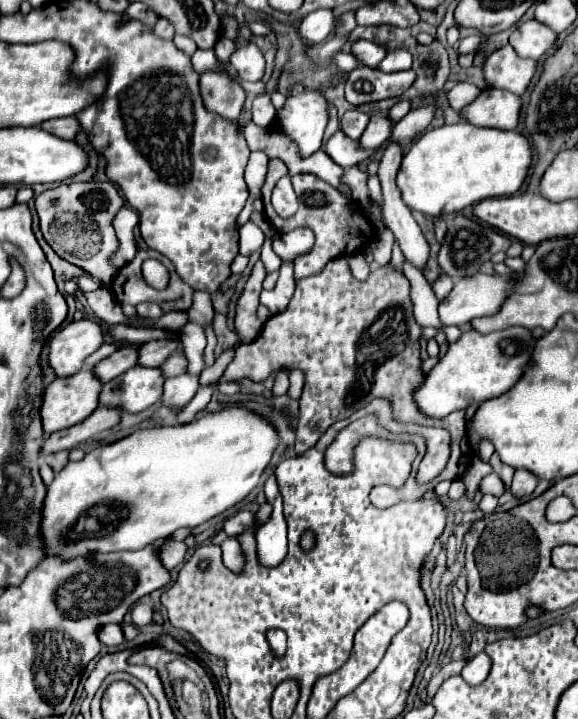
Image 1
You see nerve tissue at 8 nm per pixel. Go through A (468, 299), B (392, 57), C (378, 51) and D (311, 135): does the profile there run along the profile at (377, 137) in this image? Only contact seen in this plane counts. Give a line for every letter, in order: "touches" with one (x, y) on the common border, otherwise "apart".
A: apart
B: apart
C: apart
D: apart

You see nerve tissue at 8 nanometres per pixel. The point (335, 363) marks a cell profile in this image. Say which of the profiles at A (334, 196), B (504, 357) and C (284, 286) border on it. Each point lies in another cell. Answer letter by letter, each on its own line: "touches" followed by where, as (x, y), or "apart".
A: touches (322, 268)
B: touches (424, 414)
C: touches (289, 299)

